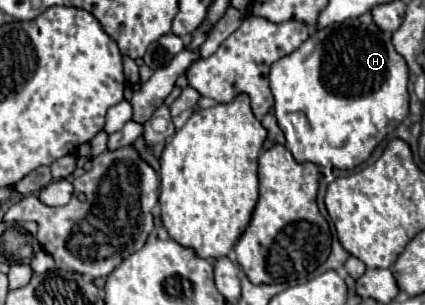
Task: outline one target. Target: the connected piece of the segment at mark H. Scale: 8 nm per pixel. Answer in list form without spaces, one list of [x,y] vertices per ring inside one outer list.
[[[359,19],[311,31],[309,39],[297,51],[279,59],[271,67],[269,81],[275,97],[277,123],[285,133],[287,149],[297,163],[311,161],[315,165],[325,165],[325,161],[329,161],[337,169],[353,169],[367,161],[387,133],[409,115],[409,69],[405,59],[395,51],[389,33],[381,31],[375,23],[365,25]]]

